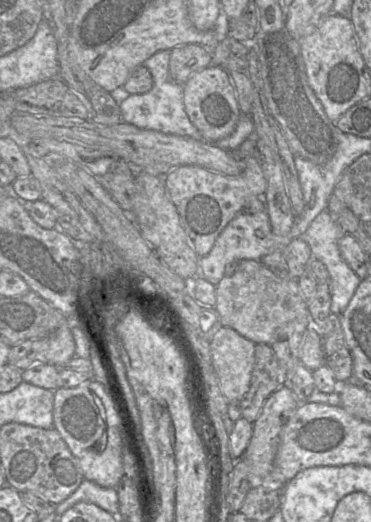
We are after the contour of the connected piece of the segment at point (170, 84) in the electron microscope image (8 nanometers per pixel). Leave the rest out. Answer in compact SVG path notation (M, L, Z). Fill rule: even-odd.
M170 50L153 54L143 65L153 78L152 89L144 94L130 94L119 103L123 122L139 128L156 130L166 134L190 137L207 141L190 121L183 103L183 86L172 80L169 70Z

